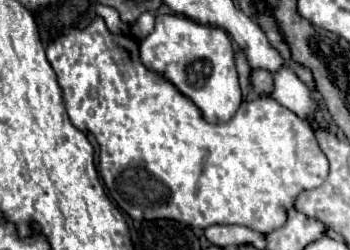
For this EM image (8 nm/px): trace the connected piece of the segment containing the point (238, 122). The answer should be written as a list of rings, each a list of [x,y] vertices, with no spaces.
[[[95,17],[85,29],[75,29],[69,27],[65,29],[57,39],[53,39],[47,45],[47,59],[51,63],[51,67],[55,69],[57,77],[59,77],[59,85],[65,93],[65,105],[67,105],[67,113],[69,119],[75,127],[87,127],[87,131],[91,131],[99,143],[99,175],[103,177],[103,183],[111,195],[111,199],[133,219],[133,221],[155,221],[155,219],[171,219],[171,221],[179,221],[183,225],[189,227],[197,227],[197,229],[205,229],[209,225],[243,225],[249,227],[253,231],[259,233],[267,233],[273,229],[283,227],[285,219],[287,219],[287,209],[293,207],[295,195],[299,195],[299,191],[303,189],[315,189],[319,187],[327,173],[329,173],[329,163],[327,157],[323,155],[323,151],[317,145],[317,139],[309,127],[309,123],[301,117],[297,117],[293,111],[289,111],[287,107],[279,105],[275,99],[255,99],[255,101],[245,101],[241,103],[241,107],[237,109],[237,113],[233,115],[231,121],[227,123],[207,123],[203,119],[203,113],[199,111],[199,107],[185,97],[169,79],[165,79],[159,73],[153,73],[151,69],[147,69],[141,59],[139,59],[139,41],[133,35],[115,35],[111,33],[101,17]]]

